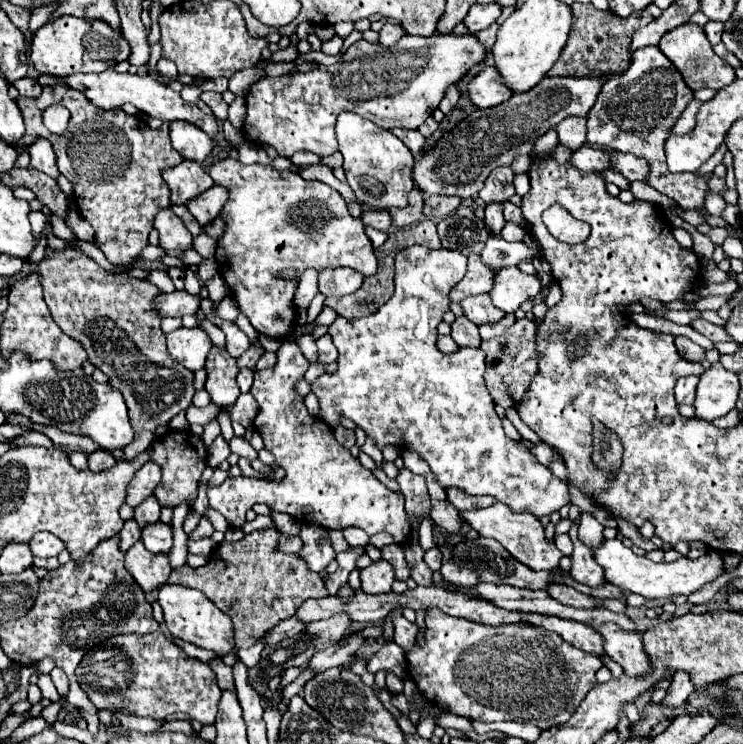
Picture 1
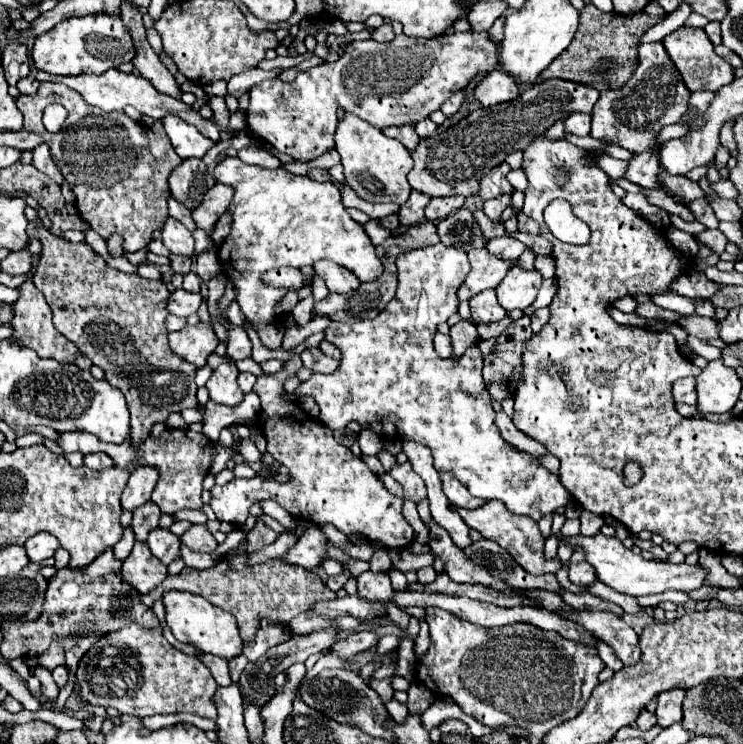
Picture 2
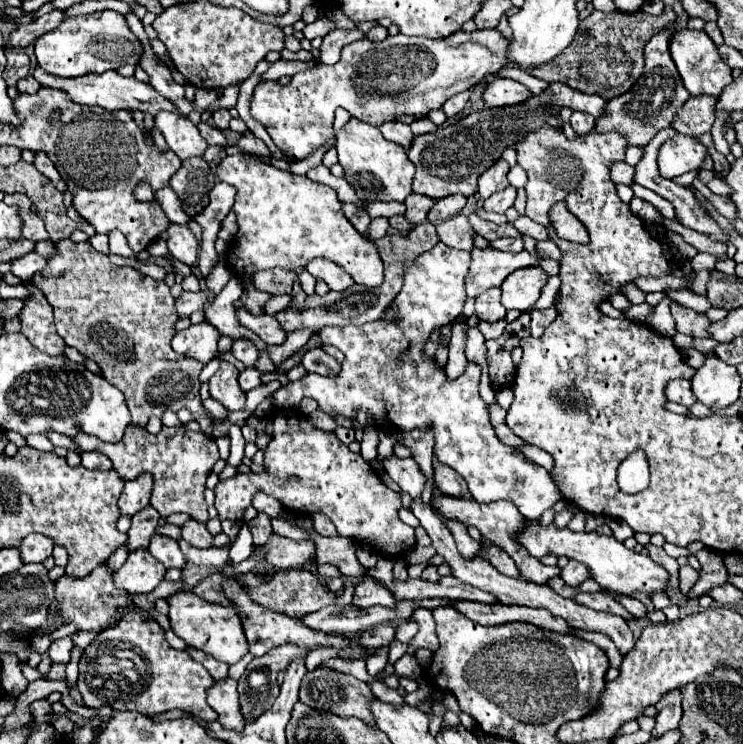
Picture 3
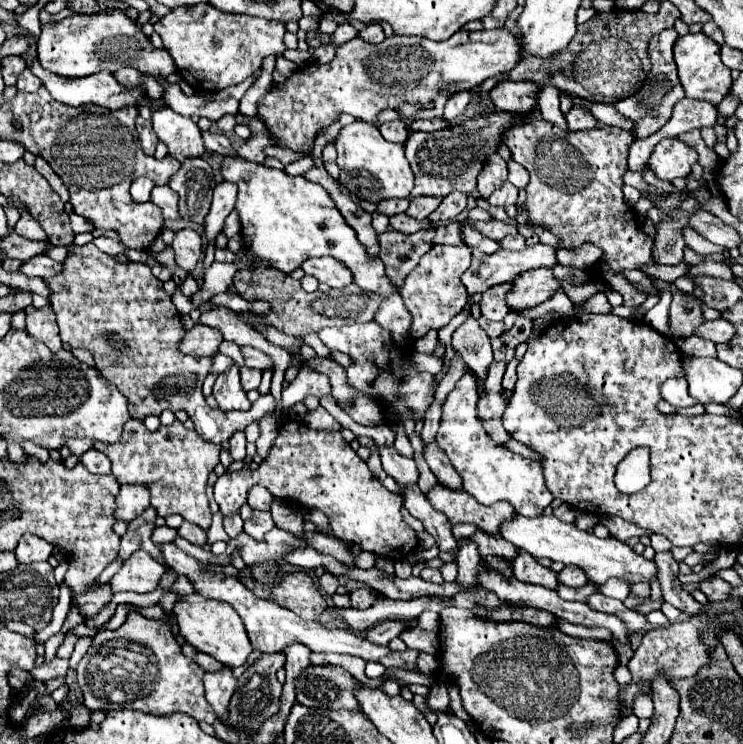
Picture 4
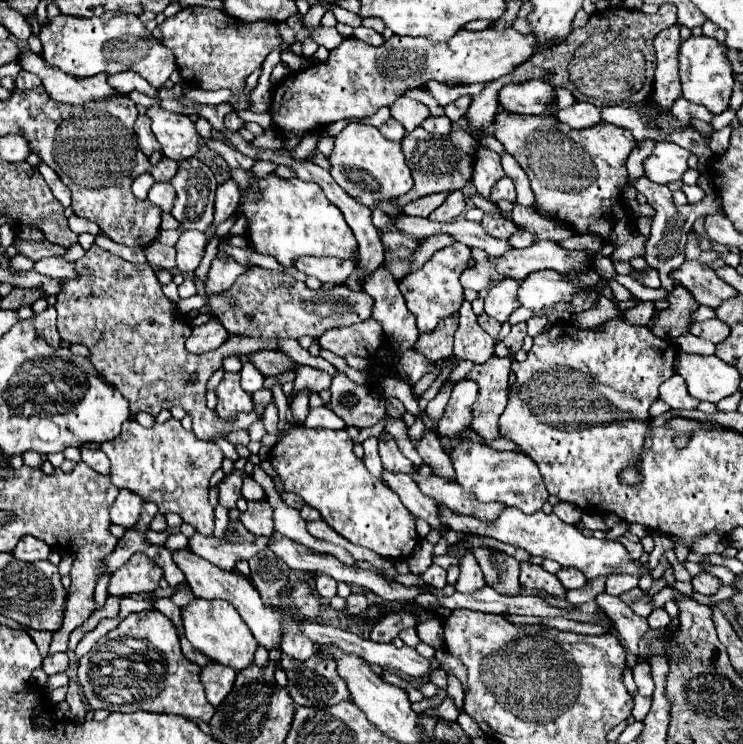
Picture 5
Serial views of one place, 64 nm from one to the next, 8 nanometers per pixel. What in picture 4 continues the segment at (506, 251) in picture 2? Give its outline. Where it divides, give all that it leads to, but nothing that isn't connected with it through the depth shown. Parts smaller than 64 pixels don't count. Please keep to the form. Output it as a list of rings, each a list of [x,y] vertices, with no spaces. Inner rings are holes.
[[[518,234],[518,236],[506,236],[506,238],[502,238],[500,242],[500,248],[504,248],[504,250],[522,250],[526,244],[524,244],[524,238]]]

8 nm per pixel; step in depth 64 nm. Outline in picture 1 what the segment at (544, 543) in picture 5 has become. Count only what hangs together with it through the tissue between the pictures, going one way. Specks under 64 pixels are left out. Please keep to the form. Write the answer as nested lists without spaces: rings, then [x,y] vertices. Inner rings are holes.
[[[614,538],[614,540],[606,540],[600,548],[592,550],[592,552],[594,552],[594,558],[598,560],[598,564],[604,568],[606,580],[610,584],[626,588],[626,590],[636,592],[650,600],[672,600],[674,596],[690,596],[690,594],[698,592],[702,586],[718,580],[726,572],[720,552],[714,552],[714,550],[710,550],[708,554],[704,554],[696,560],[682,556],[676,562],[668,564],[668,562],[652,562],[646,556],[636,556],[630,548],[626,548],[622,544],[622,540]]]

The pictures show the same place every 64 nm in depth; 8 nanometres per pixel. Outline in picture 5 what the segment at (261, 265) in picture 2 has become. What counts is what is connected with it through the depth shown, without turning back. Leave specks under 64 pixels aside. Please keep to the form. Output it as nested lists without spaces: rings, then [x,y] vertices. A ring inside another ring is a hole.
[[[232,168],[230,178],[240,186],[240,210],[248,222],[246,236],[260,254],[270,254],[282,268],[294,266],[300,256],[334,256],[334,258],[356,258],[358,242],[350,232],[344,216],[338,212],[326,194],[314,182],[298,178],[284,180],[270,172],[264,178],[256,178],[252,170]],[[384,266],[374,270],[374,276],[362,284],[364,292],[374,298],[372,318],[382,326],[390,346],[396,352],[414,348],[418,340],[418,328],[414,314],[406,308],[404,296],[398,290],[396,280]]]

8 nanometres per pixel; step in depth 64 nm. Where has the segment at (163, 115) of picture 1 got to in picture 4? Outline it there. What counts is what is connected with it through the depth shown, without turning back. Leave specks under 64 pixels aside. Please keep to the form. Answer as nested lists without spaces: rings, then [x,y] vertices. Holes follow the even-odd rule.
[[[32,60],[30,70],[34,76],[38,76],[44,84],[44,88],[52,94],[54,100],[68,104],[68,106],[82,106],[82,104],[98,104],[98,106],[106,106],[106,108],[126,108],[126,106],[146,106],[150,110],[158,110],[160,106],[154,106],[154,98],[150,98],[140,86],[134,88],[126,88],[122,86],[112,72],[96,72],[94,76],[86,76],[86,78],[78,78],[78,80],[70,80],[64,76],[54,76],[52,72],[46,72],[38,60]],[[202,132],[202,138],[204,138],[204,144],[206,144],[206,150],[210,152],[218,152],[218,154],[224,154],[224,156],[232,156],[234,154],[234,148],[230,146],[228,138],[220,132]]]

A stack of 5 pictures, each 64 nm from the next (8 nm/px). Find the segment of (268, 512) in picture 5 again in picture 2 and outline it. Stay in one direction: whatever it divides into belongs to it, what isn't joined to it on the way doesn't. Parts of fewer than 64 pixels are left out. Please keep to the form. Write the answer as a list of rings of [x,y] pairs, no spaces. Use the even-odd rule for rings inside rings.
[[[258,520],[256,526],[248,532],[246,554],[240,554],[238,550],[230,550],[208,570],[194,570],[194,568],[186,566],[180,574],[168,576],[158,588],[144,594],[142,602],[146,606],[152,606],[156,600],[162,598],[162,594],[166,590],[188,590],[188,592],[200,594],[208,602],[220,606],[222,610],[230,612],[238,620],[238,630],[240,630],[244,646],[246,646],[246,644],[250,644],[250,640],[254,640],[256,628],[262,622],[262,618],[288,622],[294,616],[298,616],[300,612],[306,612],[314,602],[332,600],[336,596],[332,590],[326,588],[326,584],[322,582],[322,578],[316,572],[310,572],[296,564],[286,564],[286,560],[282,560],[282,558],[266,560],[256,566],[248,564],[248,558],[252,552],[272,544],[276,538],[278,538],[278,534]]]

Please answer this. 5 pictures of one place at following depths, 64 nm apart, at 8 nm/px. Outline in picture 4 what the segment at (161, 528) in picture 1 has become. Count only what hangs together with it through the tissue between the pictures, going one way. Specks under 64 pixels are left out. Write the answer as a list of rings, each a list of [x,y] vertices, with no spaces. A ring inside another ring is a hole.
[[[166,542],[166,544],[158,544],[164,562],[176,570],[178,574],[188,576],[194,582],[196,592],[200,592],[206,598],[214,598],[214,600],[224,600],[228,602],[242,618],[248,638],[254,646],[254,650],[260,650],[262,654],[270,654],[270,652],[282,652],[282,648],[286,648],[286,644],[306,644],[312,652],[338,652],[338,654],[352,654],[352,656],[360,656],[364,660],[376,660],[382,662],[384,666],[396,666],[396,668],[416,668],[416,658],[418,652],[416,650],[406,650],[406,652],[392,652],[386,646],[376,646],[360,636],[356,636],[350,630],[338,630],[338,628],[328,628],[328,626],[320,626],[316,622],[306,622],[300,616],[294,616],[294,612],[268,602],[264,598],[258,598],[256,594],[252,594],[238,578],[234,576],[226,576],[226,574],[212,574],[206,570],[206,564],[200,564],[198,560],[194,560],[192,556],[184,554],[174,542]]]

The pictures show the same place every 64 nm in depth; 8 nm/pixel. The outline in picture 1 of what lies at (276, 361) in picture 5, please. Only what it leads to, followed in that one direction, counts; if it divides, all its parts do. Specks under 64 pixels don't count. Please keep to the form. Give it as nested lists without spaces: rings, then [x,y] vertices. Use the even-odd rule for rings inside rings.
[[[216,274],[212,280],[206,282],[205,285],[208,291],[208,297],[215,305],[230,292],[228,285],[224,282],[224,278],[222,278],[220,274]],[[209,315],[207,319],[212,320],[214,324],[218,324],[222,328],[222,332],[226,334],[226,350],[230,352],[230,356],[238,358],[242,352],[248,350],[250,340],[248,340],[248,336],[242,330],[238,330],[238,326],[234,322],[220,320],[215,315]]]

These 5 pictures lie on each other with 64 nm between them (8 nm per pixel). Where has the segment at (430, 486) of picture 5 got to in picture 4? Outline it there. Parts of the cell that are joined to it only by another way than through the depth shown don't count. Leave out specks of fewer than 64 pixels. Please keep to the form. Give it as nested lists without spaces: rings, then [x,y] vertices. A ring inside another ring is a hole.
[[[436,484],[426,496],[428,496],[432,508],[438,512],[444,512],[452,524],[468,522],[468,524],[478,526],[478,530],[482,530],[494,538],[502,538],[502,536],[498,536],[498,528],[502,526],[502,520],[510,520],[510,516],[514,516],[512,504],[496,502],[492,506],[484,506],[484,504],[478,504],[478,500],[474,500],[474,496],[470,496],[466,492],[448,490],[440,484]]]

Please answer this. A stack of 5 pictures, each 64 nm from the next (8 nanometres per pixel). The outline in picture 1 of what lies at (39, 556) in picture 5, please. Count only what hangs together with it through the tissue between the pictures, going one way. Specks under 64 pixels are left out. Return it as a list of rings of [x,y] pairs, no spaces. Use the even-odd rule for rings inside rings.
[[[38,532],[30,540],[30,548],[32,548],[34,556],[50,558],[50,556],[58,556],[66,548],[66,544],[62,544],[62,540],[58,540],[58,536],[54,536],[54,534]]]

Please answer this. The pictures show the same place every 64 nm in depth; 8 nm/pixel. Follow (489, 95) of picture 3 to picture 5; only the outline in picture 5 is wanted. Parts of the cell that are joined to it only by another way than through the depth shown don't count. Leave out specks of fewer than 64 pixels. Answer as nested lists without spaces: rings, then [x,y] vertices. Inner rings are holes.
[[[544,80],[508,84],[498,92],[498,104],[512,114],[542,114],[554,88]]]

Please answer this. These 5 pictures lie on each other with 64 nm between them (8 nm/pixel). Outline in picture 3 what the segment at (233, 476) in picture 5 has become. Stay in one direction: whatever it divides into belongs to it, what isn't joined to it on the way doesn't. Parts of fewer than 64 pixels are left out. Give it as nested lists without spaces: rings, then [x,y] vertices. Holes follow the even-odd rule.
[[[274,410],[270,416],[270,424],[272,424],[272,440],[266,448],[266,456],[264,456],[264,466],[268,474],[249,474],[237,473],[234,478],[226,480],[224,484],[216,484],[214,492],[216,492],[216,500],[214,506],[218,510],[218,518],[220,520],[244,520],[244,510],[250,506],[252,498],[258,492],[264,492],[272,498],[276,498],[288,512],[292,514],[302,514],[302,516],[312,516],[316,512],[326,514],[332,524],[336,526],[340,536],[348,536],[358,540],[360,544],[368,544],[374,550],[378,550],[384,556],[398,556],[402,552],[410,552],[416,544],[414,540],[414,528],[404,524],[398,516],[400,510],[400,494],[390,490],[380,476],[376,474],[376,470],[360,456],[348,450],[348,446],[344,446],[334,432],[326,432],[326,430],[318,430],[314,428],[308,418],[298,412],[298,410]]]

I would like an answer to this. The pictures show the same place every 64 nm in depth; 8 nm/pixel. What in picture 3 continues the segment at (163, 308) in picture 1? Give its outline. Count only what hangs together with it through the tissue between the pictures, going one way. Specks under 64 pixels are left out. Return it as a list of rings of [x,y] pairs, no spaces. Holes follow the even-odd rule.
[[[182,292],[180,298],[176,300],[176,312],[178,312],[180,318],[186,318],[192,312],[200,310],[204,306],[204,302],[206,302],[204,292],[196,292],[196,294],[194,292]]]

